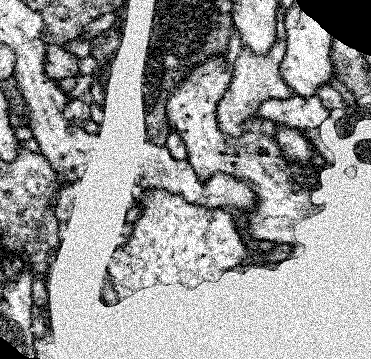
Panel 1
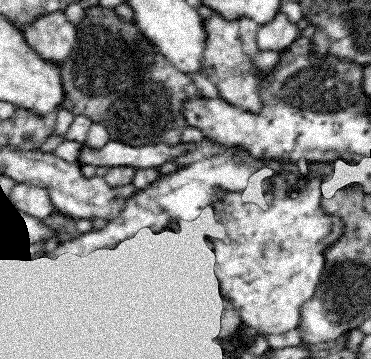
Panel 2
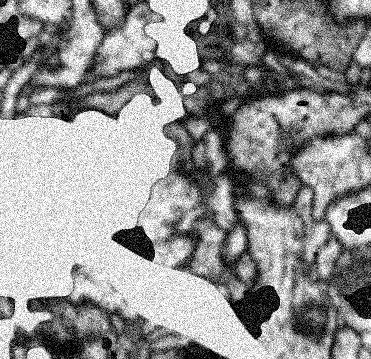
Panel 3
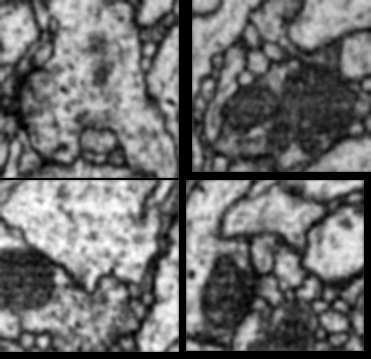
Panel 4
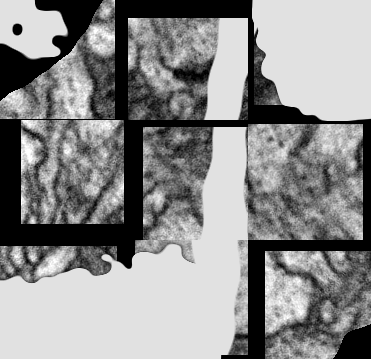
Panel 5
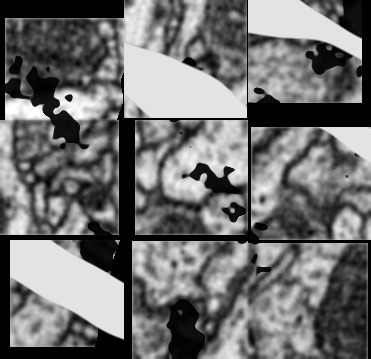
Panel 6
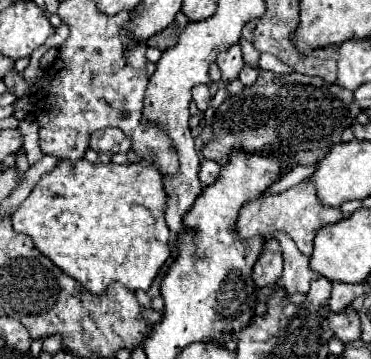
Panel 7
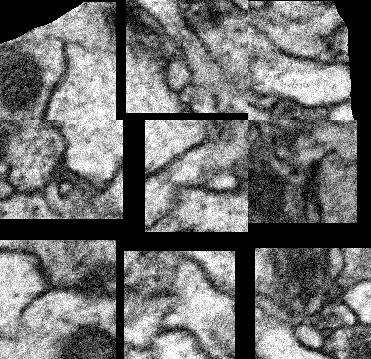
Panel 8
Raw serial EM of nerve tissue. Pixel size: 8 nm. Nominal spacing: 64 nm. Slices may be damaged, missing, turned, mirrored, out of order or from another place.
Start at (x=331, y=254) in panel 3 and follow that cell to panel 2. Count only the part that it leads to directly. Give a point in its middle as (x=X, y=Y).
(x=291, y=7)

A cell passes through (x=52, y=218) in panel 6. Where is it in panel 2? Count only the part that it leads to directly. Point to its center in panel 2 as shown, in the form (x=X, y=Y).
(x=115, y=175)

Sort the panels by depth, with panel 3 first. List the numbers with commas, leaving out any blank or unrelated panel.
3, 5, 8, 1, 7, 4, 2, 6

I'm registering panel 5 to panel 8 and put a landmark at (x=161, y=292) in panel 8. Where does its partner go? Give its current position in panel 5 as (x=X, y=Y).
(x=326, y=185)

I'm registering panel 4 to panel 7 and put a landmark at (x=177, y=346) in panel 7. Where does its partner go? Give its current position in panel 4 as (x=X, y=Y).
(x=170, y=338)

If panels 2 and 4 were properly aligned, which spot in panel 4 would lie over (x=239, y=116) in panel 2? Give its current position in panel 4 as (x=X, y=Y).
(x=216, y=218)

